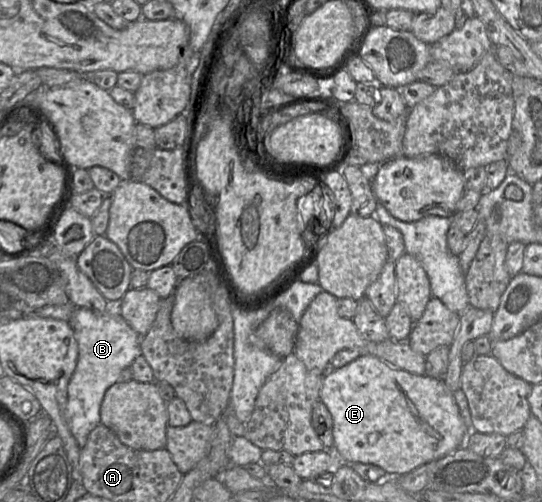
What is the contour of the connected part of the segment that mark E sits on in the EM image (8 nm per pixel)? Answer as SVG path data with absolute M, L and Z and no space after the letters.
M361 355L341 368L329 369L324 373L319 399L326 405L333 419L334 445L331 451L335 453L338 460L345 463L360 462L374 464L384 469L389 477L400 477L423 464L443 458L463 447L466 439L469 437L467 427L460 414L454 394L446 386L443 379L433 378L427 374L418 375L398 367L393 367L384 360L373 355Z

